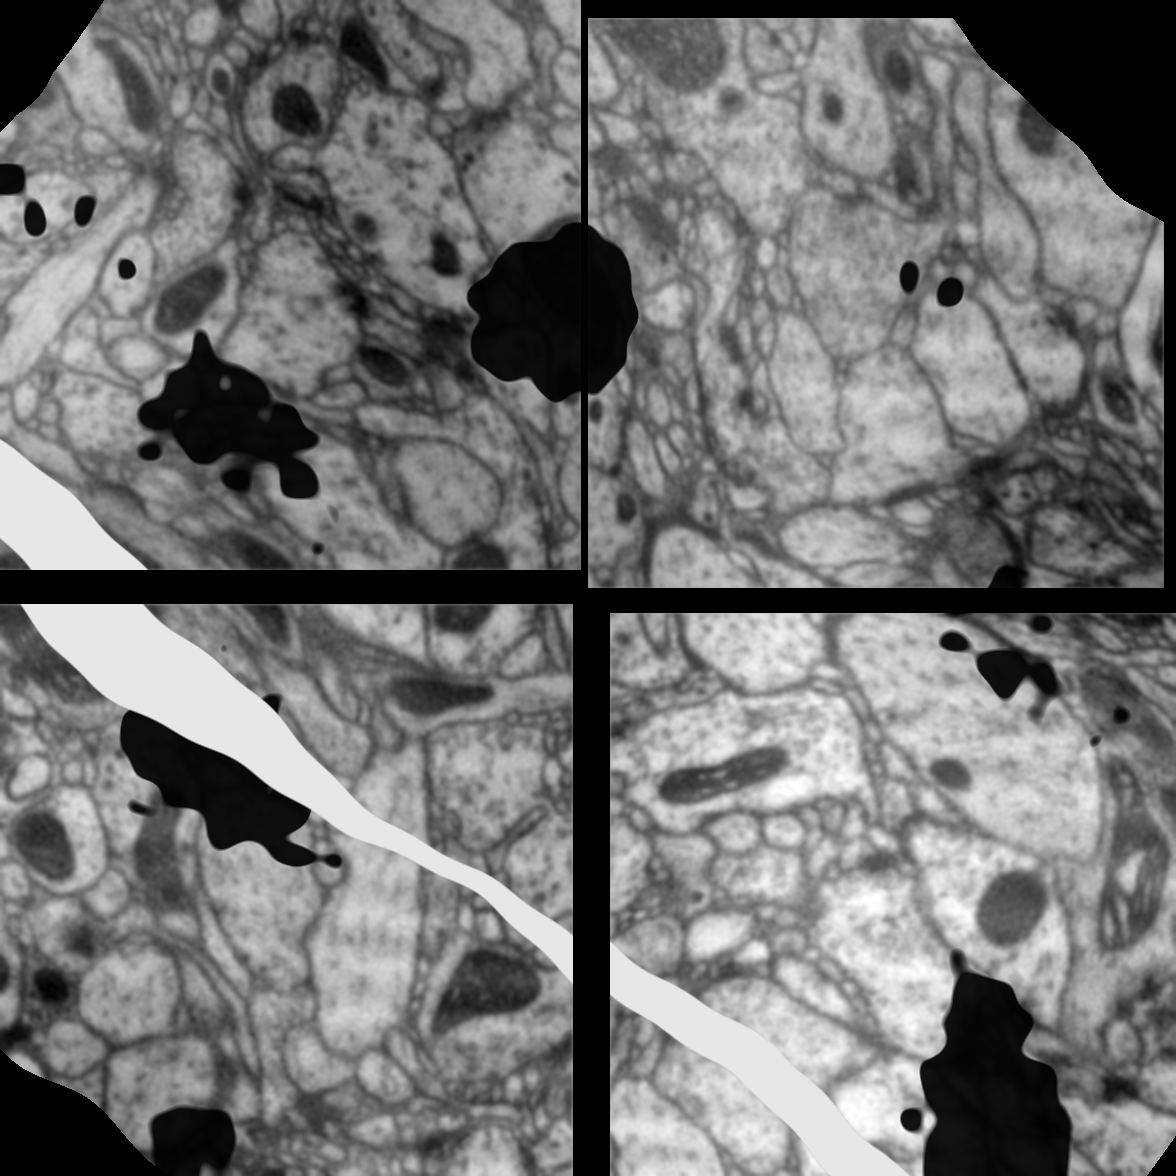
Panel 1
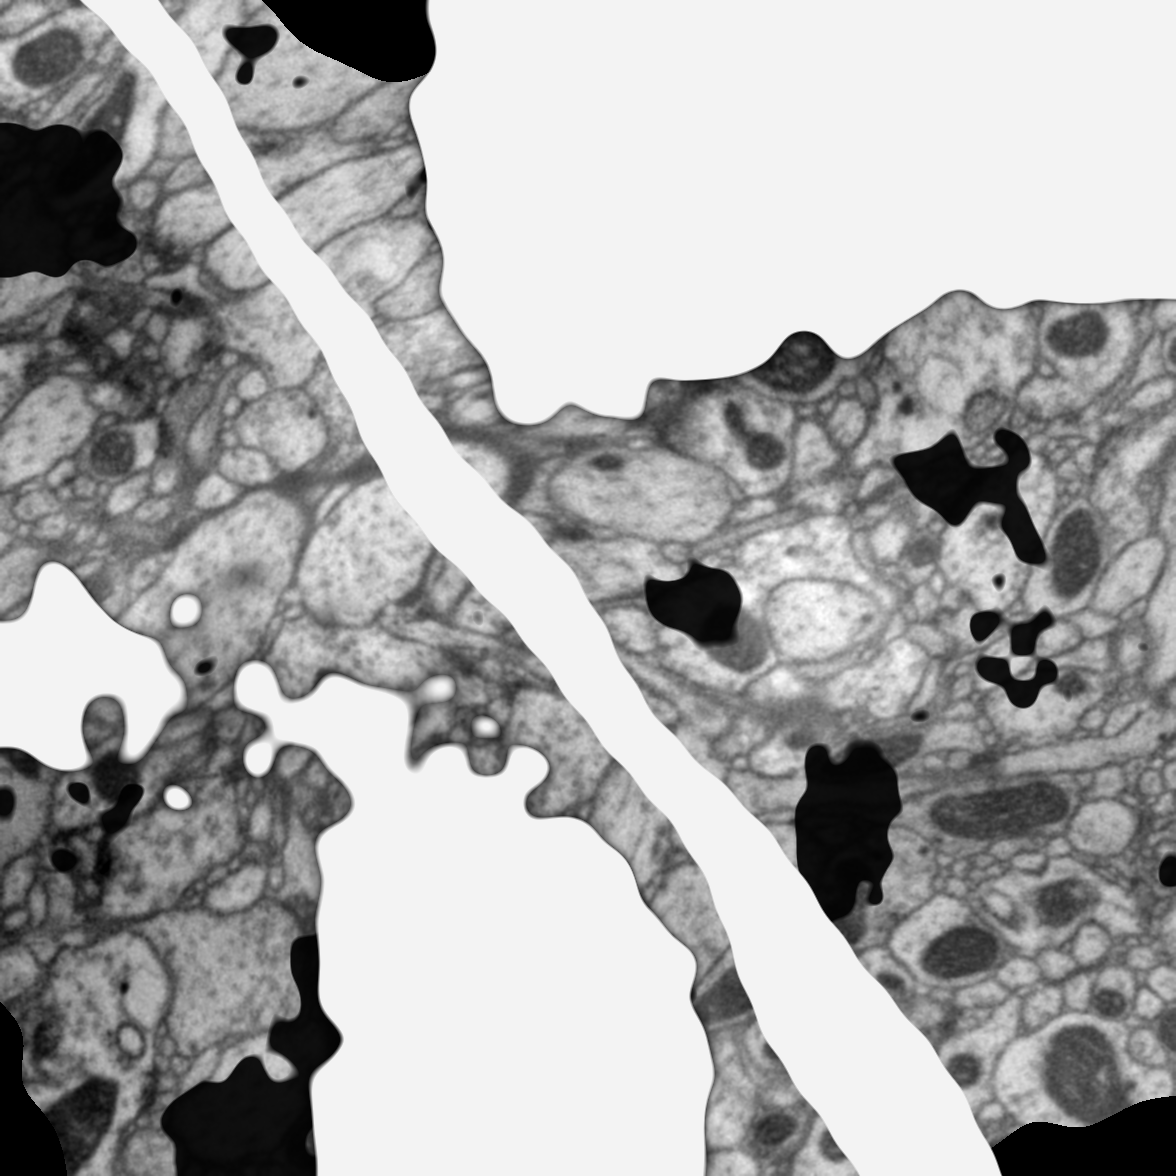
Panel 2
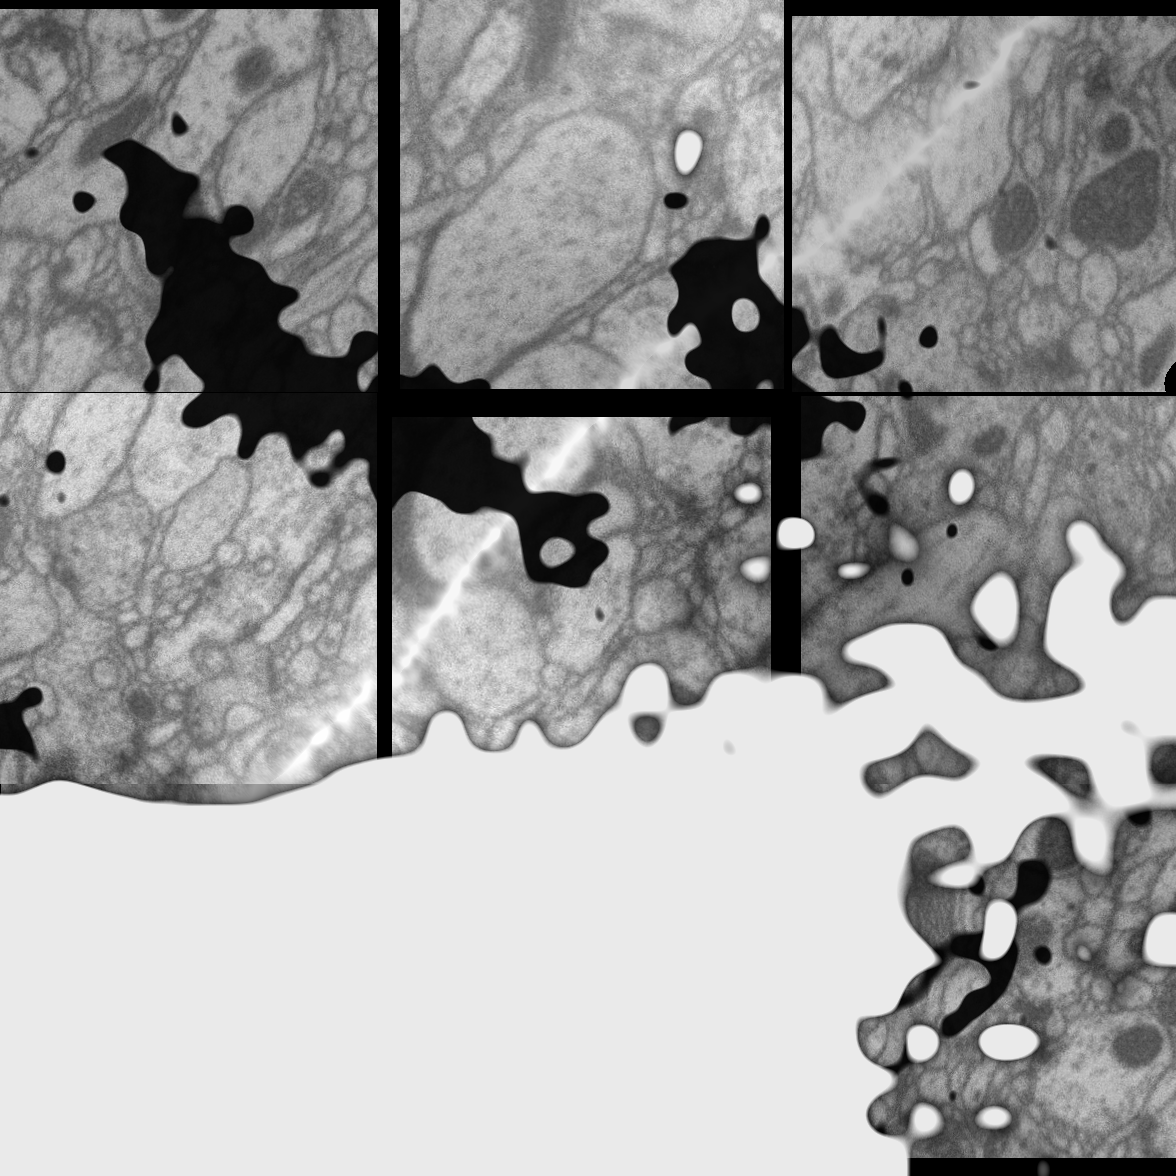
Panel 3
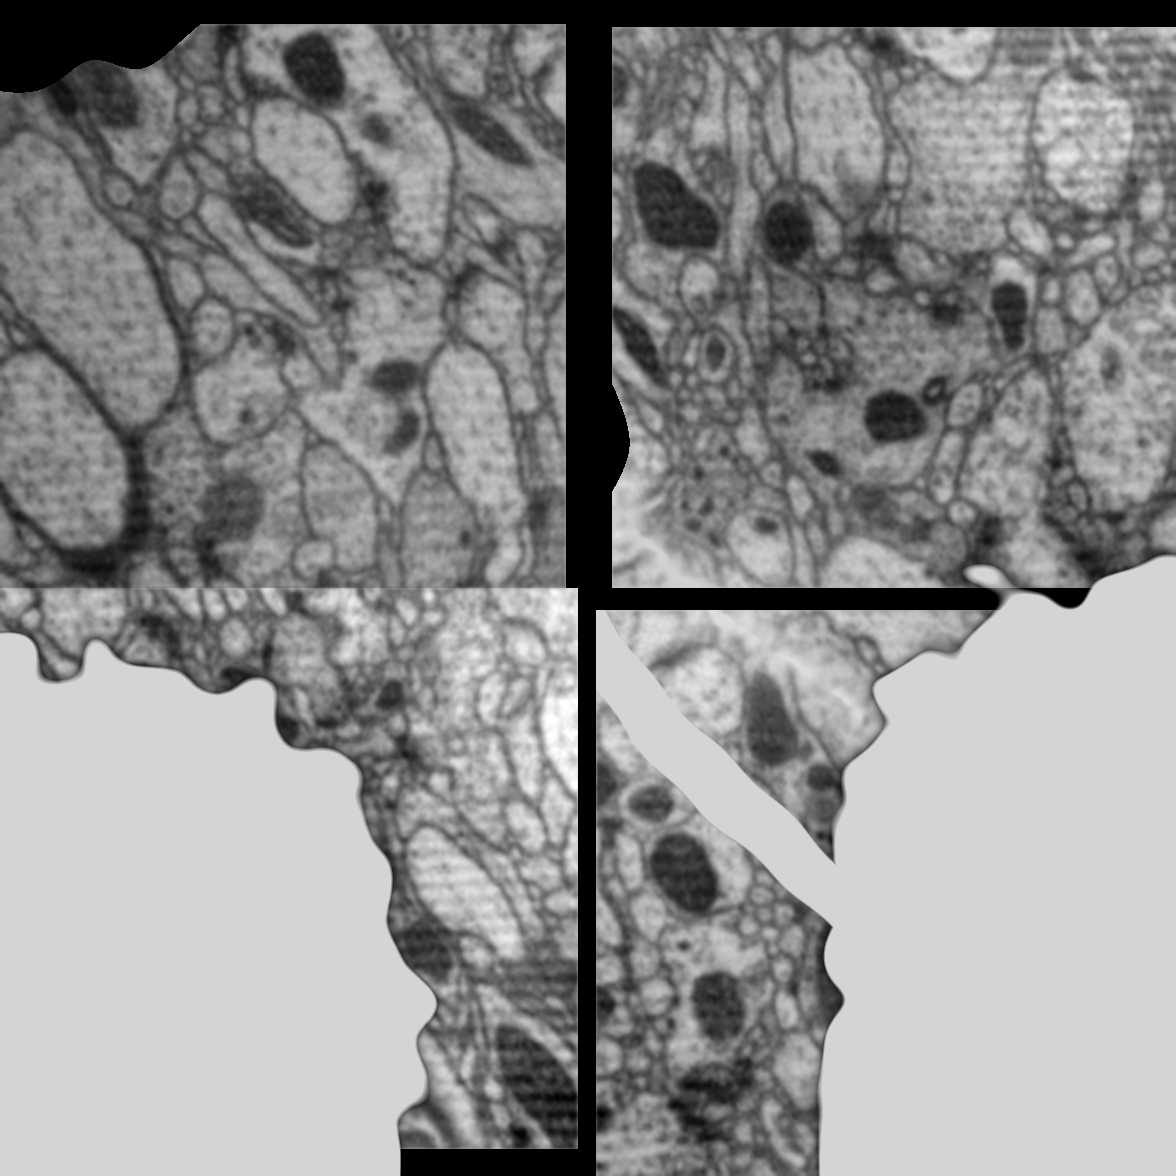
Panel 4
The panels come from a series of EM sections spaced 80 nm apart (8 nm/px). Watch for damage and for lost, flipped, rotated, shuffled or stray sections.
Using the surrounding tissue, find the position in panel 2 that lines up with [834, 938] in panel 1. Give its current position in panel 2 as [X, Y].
[225, 846]

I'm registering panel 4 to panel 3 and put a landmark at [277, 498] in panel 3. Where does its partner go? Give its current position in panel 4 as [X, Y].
[274, 498]

